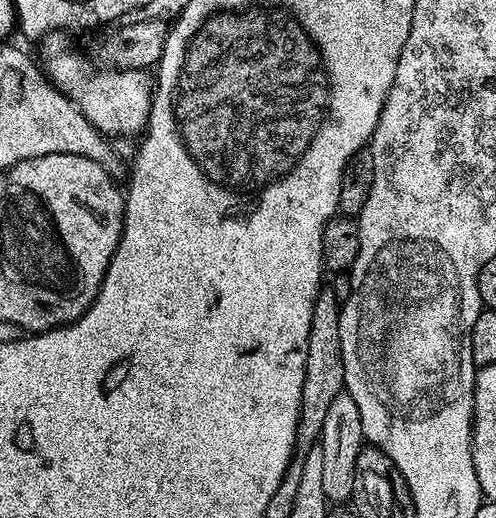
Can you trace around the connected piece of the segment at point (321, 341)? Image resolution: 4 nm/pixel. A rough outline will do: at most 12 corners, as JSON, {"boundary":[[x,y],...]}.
{"boundary":[[321,286],[310,317],[295,450],[318,443],[344,391],[341,300]]}

